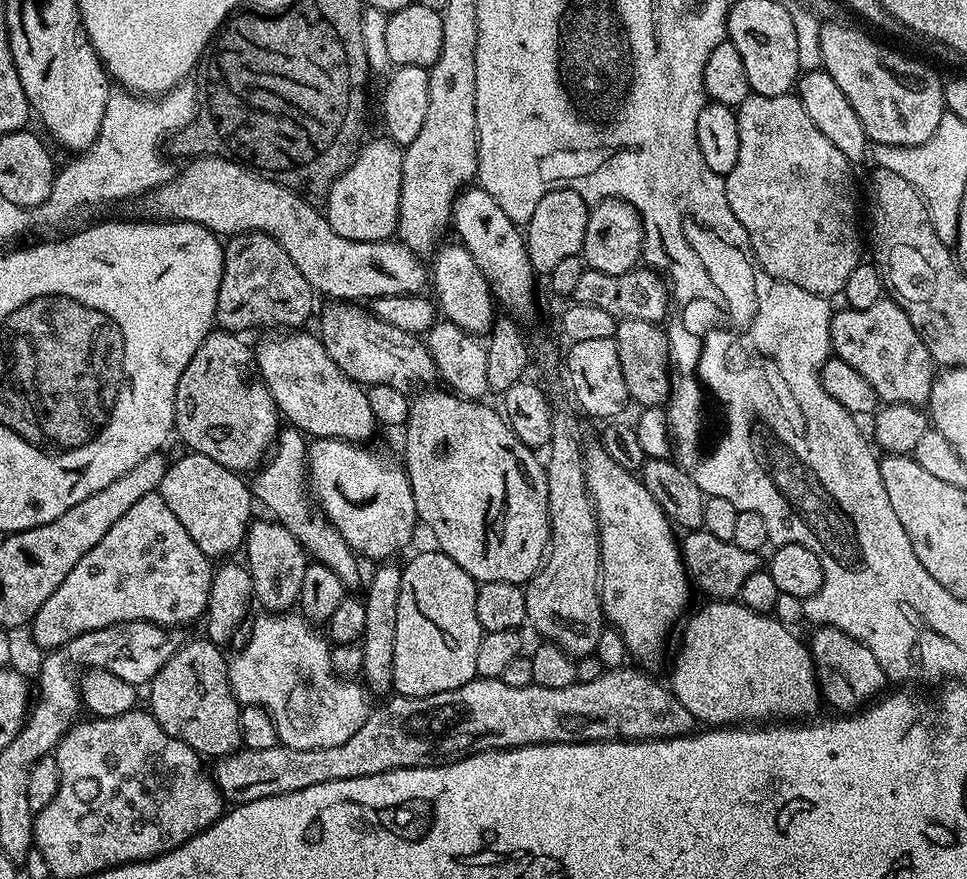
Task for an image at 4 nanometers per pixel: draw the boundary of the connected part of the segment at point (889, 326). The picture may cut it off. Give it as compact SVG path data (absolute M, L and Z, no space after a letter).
M882 298L866 310L854 310L847 306L833 311L830 322L832 352L846 366L854 366L870 386L874 386L877 401L884 404L928 404L932 381L938 372L930 350L918 338L918 330L910 326L910 318L893 300Z

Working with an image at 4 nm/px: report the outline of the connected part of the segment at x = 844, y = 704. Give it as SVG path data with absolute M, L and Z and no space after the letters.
M816 626L811 630L808 652L816 668L816 685L825 705L836 708L832 710L837 713L852 714L873 703L885 691L886 677L878 658L874 658L874 654L870 654L868 647L858 642L858 638L850 638L850 634L827 626Z

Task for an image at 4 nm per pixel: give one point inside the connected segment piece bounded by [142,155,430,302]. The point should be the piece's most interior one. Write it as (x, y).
(228, 198)

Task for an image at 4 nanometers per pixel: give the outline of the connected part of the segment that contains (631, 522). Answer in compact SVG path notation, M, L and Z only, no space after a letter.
M599 442L589 443L584 449L584 473L586 486L592 495L592 508L600 527L600 606L604 609L605 621L620 633L627 648L627 655L637 665L656 664L664 656L664 643L668 631L676 624L680 611L688 604L688 595L694 592L693 585L684 570L680 545L674 525L668 515L654 502L654 494L646 490L639 475L627 472Z

